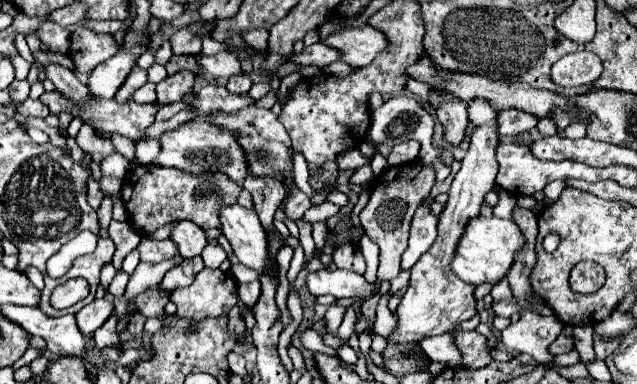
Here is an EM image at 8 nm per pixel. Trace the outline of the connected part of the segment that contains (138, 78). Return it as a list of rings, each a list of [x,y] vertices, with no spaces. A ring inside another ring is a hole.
[[[134,66],[132,72],[130,72],[130,76],[126,78],[126,82],[122,84],[120,92],[114,96],[114,100],[116,100],[116,102],[126,102],[126,100],[130,100],[132,94],[134,94],[134,90],[138,90],[138,88],[144,86],[144,84],[146,84],[146,70],[140,70],[138,66]]]

